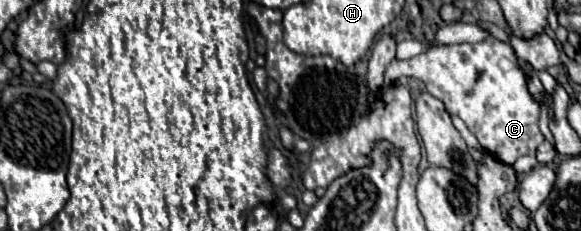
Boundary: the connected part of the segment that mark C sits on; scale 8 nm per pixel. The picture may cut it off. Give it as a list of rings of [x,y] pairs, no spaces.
[[[487,36],[485,40],[477,44],[453,44],[453,46],[431,46],[427,52],[409,58],[409,60],[393,60],[389,68],[385,70],[385,84],[397,82],[401,76],[413,76],[419,78],[427,92],[443,100],[449,114],[457,114],[465,126],[471,130],[471,134],[479,140],[479,144],[497,160],[505,164],[513,164],[519,156],[535,156],[537,146],[545,140],[539,130],[539,104],[531,98],[527,90],[527,76],[517,66],[517,56],[509,44],[499,42],[493,36]]]

